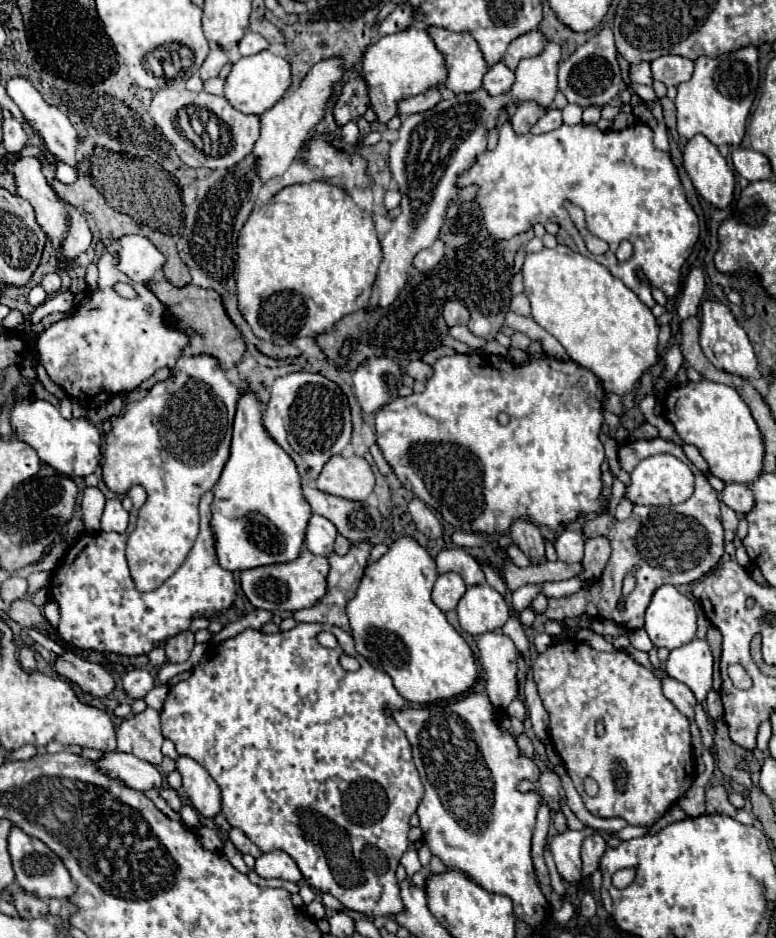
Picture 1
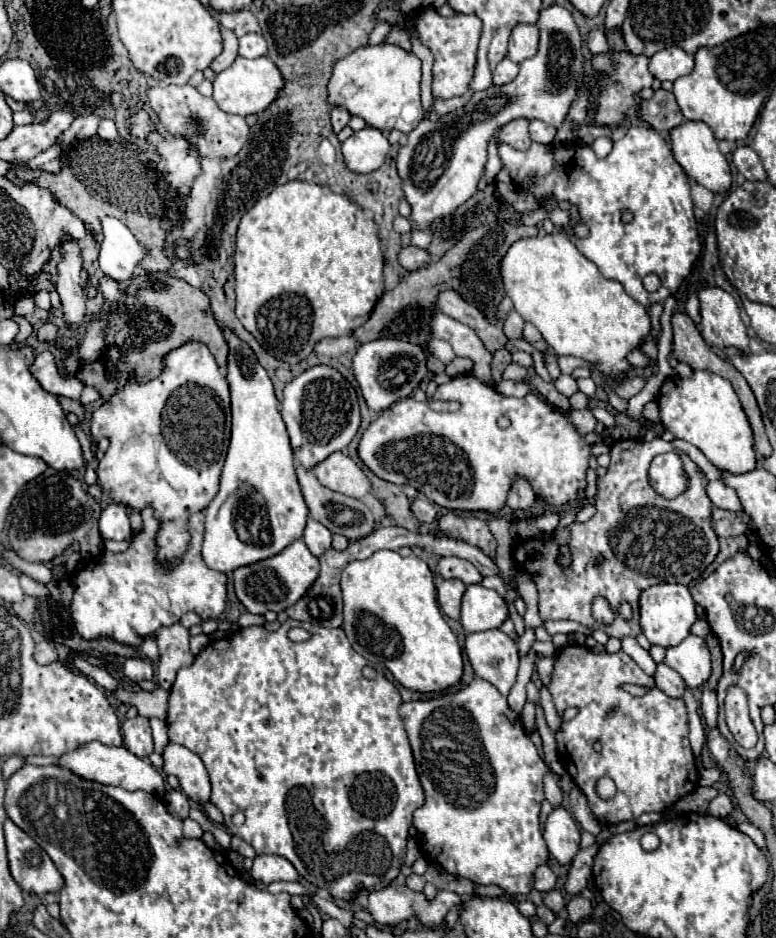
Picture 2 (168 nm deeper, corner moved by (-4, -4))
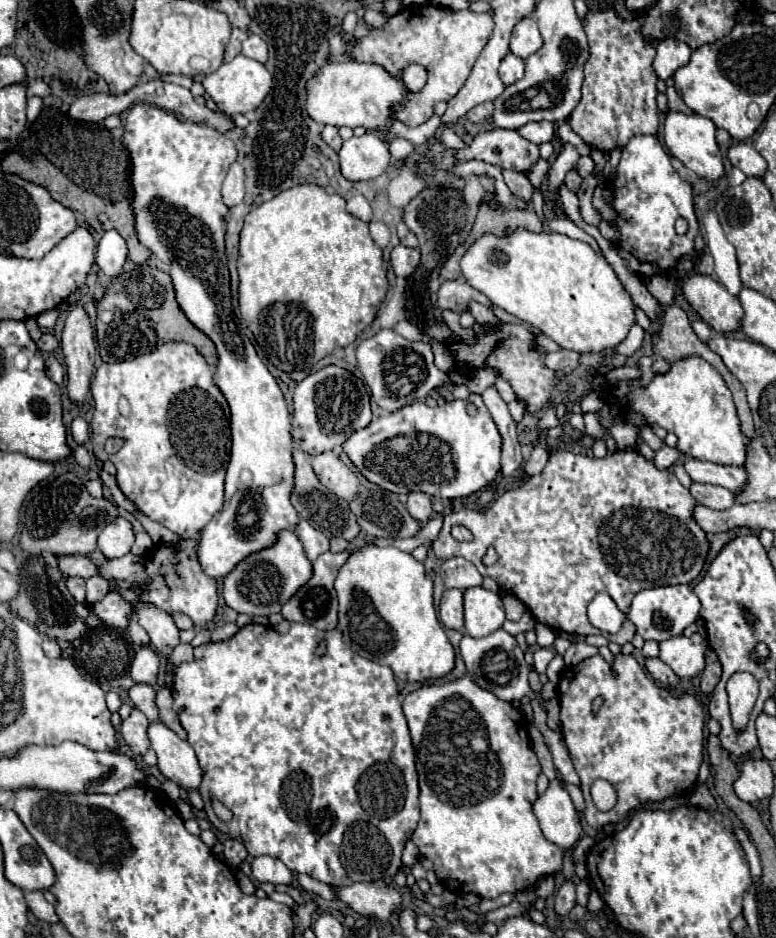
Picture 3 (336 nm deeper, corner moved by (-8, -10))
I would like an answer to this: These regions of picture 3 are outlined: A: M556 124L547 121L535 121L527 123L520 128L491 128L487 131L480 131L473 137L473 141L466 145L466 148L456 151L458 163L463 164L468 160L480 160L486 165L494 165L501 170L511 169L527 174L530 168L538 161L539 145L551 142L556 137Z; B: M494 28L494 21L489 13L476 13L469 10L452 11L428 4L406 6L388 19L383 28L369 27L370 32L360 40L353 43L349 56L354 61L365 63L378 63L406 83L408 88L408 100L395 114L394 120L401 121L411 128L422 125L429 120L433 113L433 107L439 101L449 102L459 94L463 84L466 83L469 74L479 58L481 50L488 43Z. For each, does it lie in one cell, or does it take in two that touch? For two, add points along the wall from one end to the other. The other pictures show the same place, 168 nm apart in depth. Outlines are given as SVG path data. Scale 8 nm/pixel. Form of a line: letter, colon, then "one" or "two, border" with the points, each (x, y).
A: two, border (516, 128), (518, 132), (537, 146)
B: two, border (400, 77), (400, 72), (410, 62), (418, 62), (426, 71), (422, 89), (409, 91)

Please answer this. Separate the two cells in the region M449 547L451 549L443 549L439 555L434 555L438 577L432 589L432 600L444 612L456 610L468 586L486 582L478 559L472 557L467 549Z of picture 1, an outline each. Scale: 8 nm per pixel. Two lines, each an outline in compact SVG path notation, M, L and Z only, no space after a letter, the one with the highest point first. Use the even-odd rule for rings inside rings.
M454 545L449 547L451 549L443 549L439 551L439 555L434 555L438 574L455 572L463 577L467 586L483 585L486 577L478 559L472 557L467 549Z
M459 573L438 574L432 589L432 600L441 611L456 610L459 600L467 592L467 584Z

